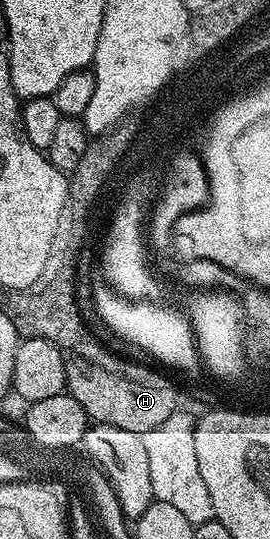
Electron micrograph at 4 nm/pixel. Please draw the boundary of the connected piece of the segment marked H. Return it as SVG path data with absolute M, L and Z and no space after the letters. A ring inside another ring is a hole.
M116 352L116 360L110 360L102 366L102 362L94 362L94 374L77 374L76 378L86 378L88 382L98 384L72 384L68 391L78 401L80 408L84 408L87 419L91 423L111 426L112 428L124 428L124 432L136 432L144 435L150 429L164 423L164 420L172 416L178 410L176 406L176 388L169 377L151 368L147 374L142 372L143 363L131 360L124 356L122 364L122 380L118 378L118 361L123 355ZM104 370L104 372L102 372Z

